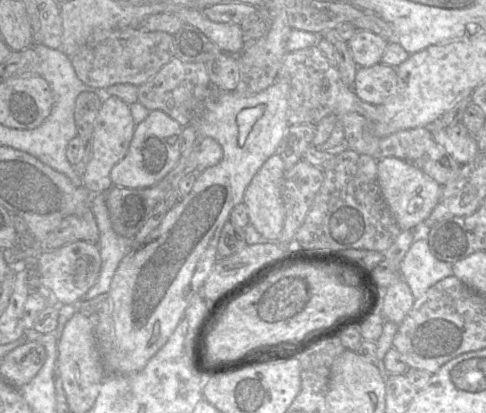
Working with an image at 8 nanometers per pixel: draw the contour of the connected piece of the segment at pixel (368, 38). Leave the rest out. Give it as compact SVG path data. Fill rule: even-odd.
M357 30L347 41L358 67L371 67L381 63L388 41L371 31Z

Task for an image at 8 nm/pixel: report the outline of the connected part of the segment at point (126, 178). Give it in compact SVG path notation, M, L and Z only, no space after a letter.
M151 110L146 119L136 125L125 157L111 169L110 178L113 185L137 189L153 186L160 181L175 167L181 158L180 146L182 130L183 127L165 112L161 110Z

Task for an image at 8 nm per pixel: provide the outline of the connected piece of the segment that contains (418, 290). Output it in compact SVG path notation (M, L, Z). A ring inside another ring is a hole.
M427 239L414 241L399 265L400 277L408 284L416 299L422 297L427 290L439 281L452 276L452 264L437 259L429 249Z

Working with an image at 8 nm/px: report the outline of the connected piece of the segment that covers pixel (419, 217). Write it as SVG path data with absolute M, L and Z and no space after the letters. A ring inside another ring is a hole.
M386 157L377 161L377 177L382 196L401 231L411 231L424 222L441 197L443 186L414 165L396 157Z

